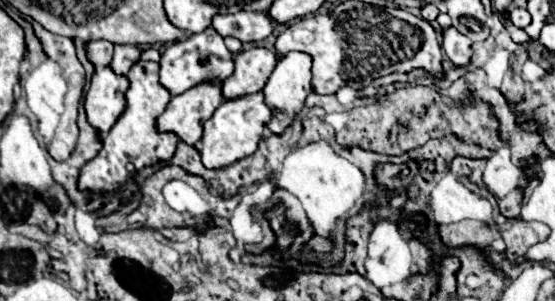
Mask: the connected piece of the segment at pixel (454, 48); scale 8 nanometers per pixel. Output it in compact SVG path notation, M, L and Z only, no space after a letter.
M447 28L443 32L443 50L455 66L459 66L459 68L469 66L469 60L473 54L473 42L471 42L471 38L459 34L455 28Z

